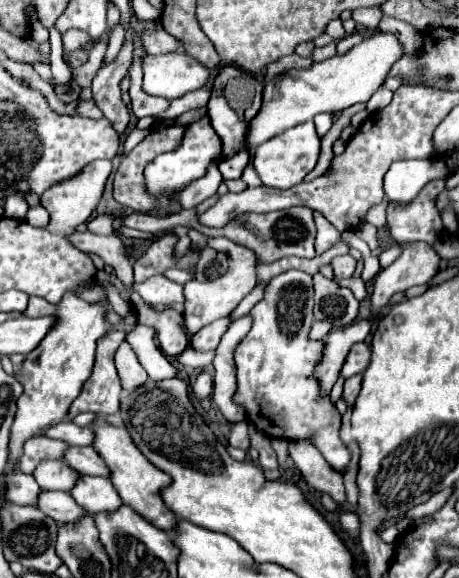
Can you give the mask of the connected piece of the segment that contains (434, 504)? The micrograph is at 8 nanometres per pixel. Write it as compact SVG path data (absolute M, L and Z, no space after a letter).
M434 494L427 502L416 505L406 513L406 517L411 519L429 516L441 509L443 506L443 495Z

